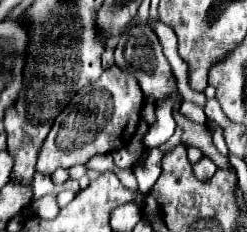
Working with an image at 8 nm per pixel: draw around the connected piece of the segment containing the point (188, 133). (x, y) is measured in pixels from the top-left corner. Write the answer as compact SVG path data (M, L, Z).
M179 111L175 113L175 121L179 127L183 127L183 145L195 145L203 151L203 155L211 157L213 163L217 163L217 167L229 167L229 159L219 155L219 151L215 149L209 129L205 125L195 125L191 121L187 121L185 117L179 115Z

